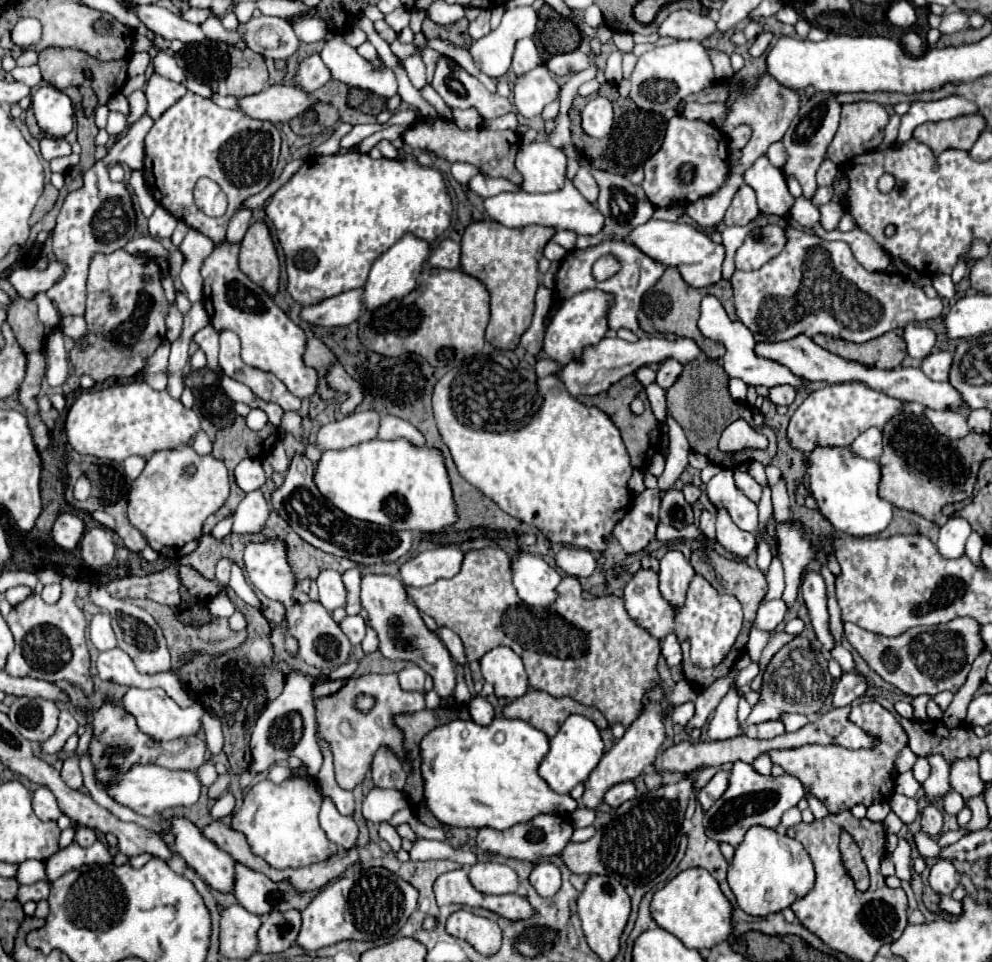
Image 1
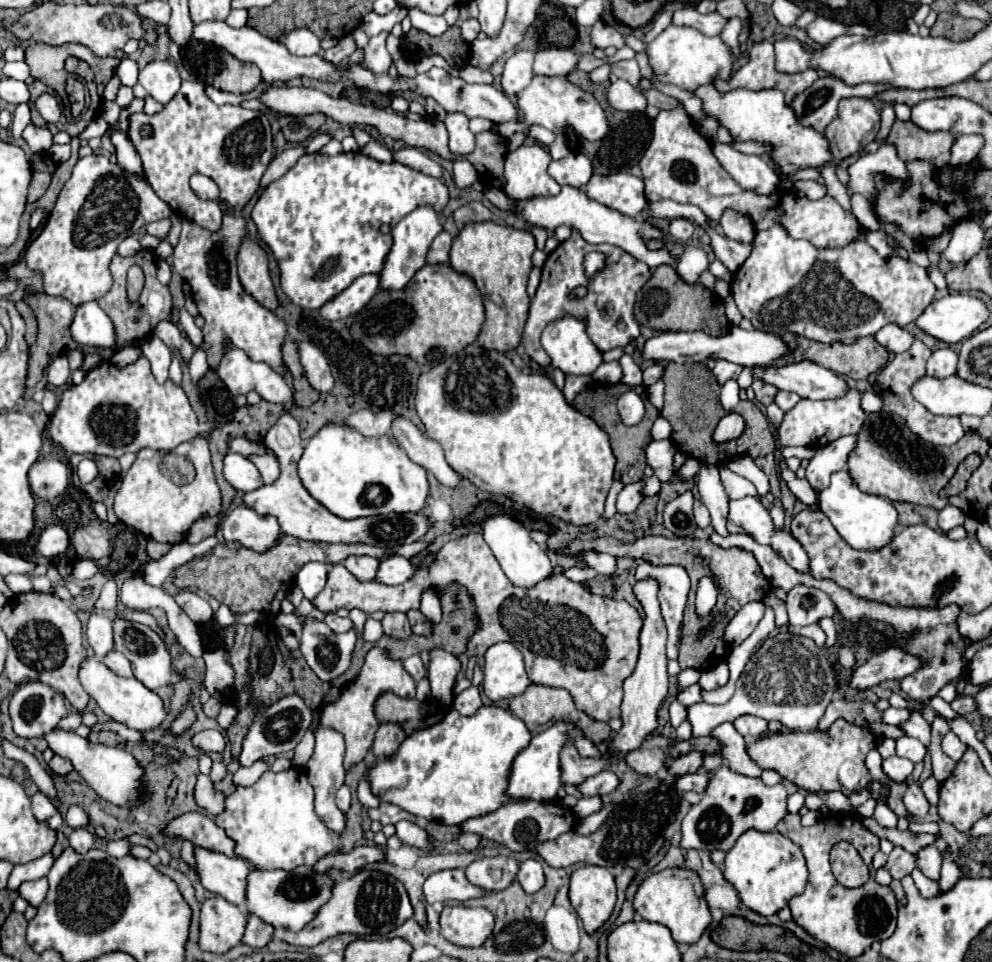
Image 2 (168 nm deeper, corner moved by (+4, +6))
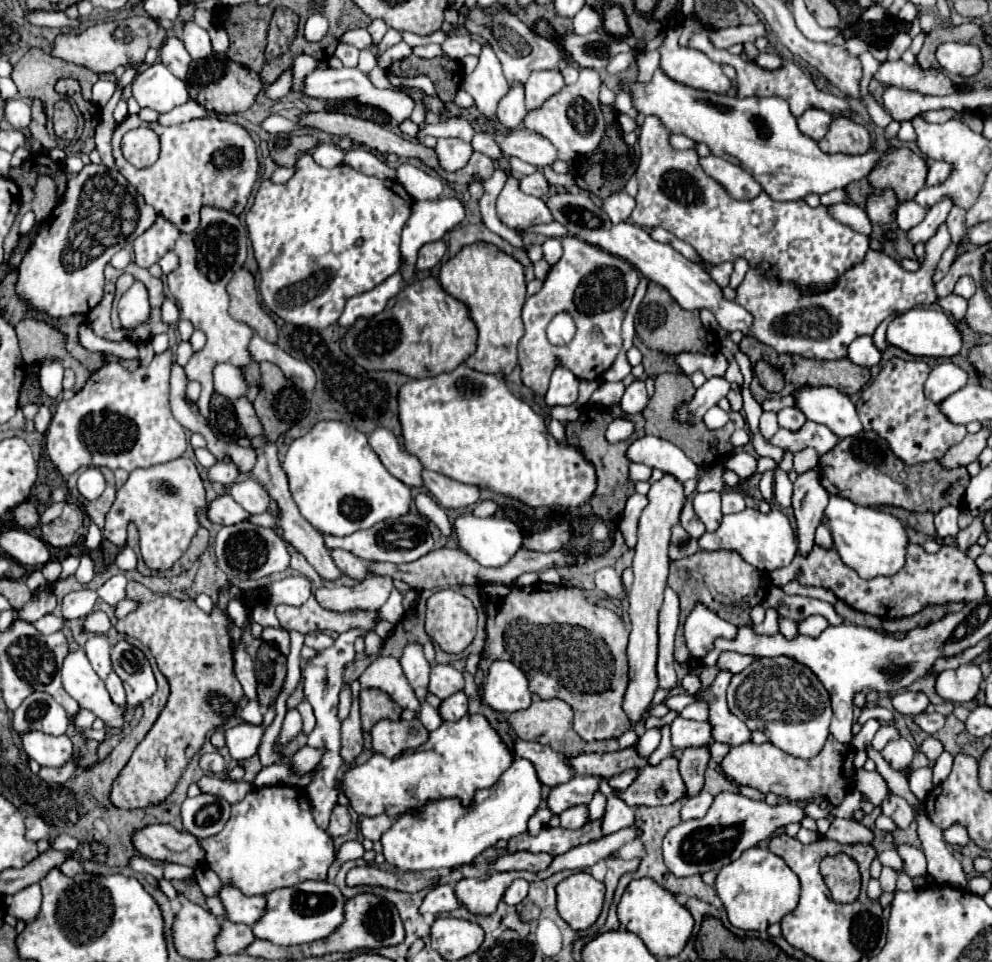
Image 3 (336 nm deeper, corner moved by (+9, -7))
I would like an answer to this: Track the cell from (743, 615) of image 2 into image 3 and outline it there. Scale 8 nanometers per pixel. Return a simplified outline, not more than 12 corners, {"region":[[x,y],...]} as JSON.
{"region":[[704,604],[690,612],[684,638],[700,660],[718,636],[734,638],[736,626]]}

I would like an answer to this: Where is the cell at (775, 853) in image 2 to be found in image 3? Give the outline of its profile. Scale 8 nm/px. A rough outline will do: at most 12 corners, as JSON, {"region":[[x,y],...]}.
{"region":[[750,848],[714,884],[728,922],[764,932],[798,906],[800,882]]}

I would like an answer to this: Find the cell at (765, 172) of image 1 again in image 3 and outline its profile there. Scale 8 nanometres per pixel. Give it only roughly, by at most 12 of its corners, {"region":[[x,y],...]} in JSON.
{"region":[[710,154],[700,166],[732,198],[748,200],[762,192],[740,166]]}

